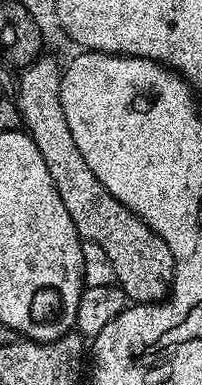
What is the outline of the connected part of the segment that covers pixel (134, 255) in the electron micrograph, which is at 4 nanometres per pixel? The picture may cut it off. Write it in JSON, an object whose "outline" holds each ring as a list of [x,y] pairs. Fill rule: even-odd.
{"outline":[[[43,54],[38,59],[33,60],[28,68],[21,69],[16,80],[16,99],[18,110],[22,113],[22,124],[25,131],[36,142],[36,150],[40,150],[40,155],[44,158],[44,166],[48,166],[48,174],[52,174],[52,182],[56,182],[56,190],[60,194],[60,202],[68,206],[68,216],[76,226],[79,236],[83,241],[98,244],[104,254],[112,262],[114,278],[127,301],[134,304],[157,304],[169,297],[170,289],[174,287],[174,259],[172,250],[146,223],[137,216],[128,206],[124,206],[108,190],[104,190],[104,182],[92,174],[92,169],[88,167],[88,162],[84,162],[84,154],[76,146],[72,139],[72,130],[68,130],[68,118],[64,118],[64,106],[60,106],[60,82],[62,72],[60,64],[53,60],[49,54]]]}

